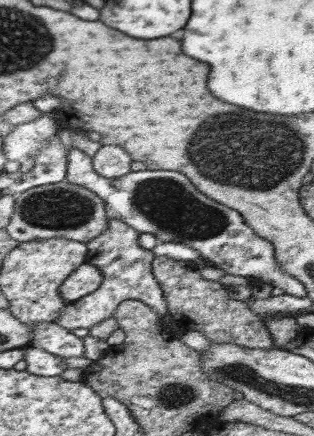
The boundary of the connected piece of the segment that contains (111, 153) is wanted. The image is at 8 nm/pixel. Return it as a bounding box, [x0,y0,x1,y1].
[91,146,131,178]

